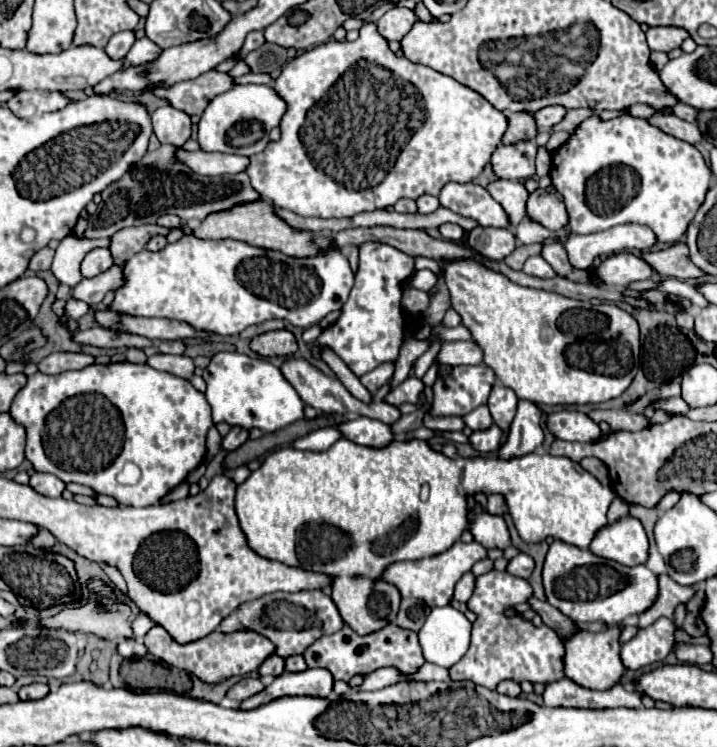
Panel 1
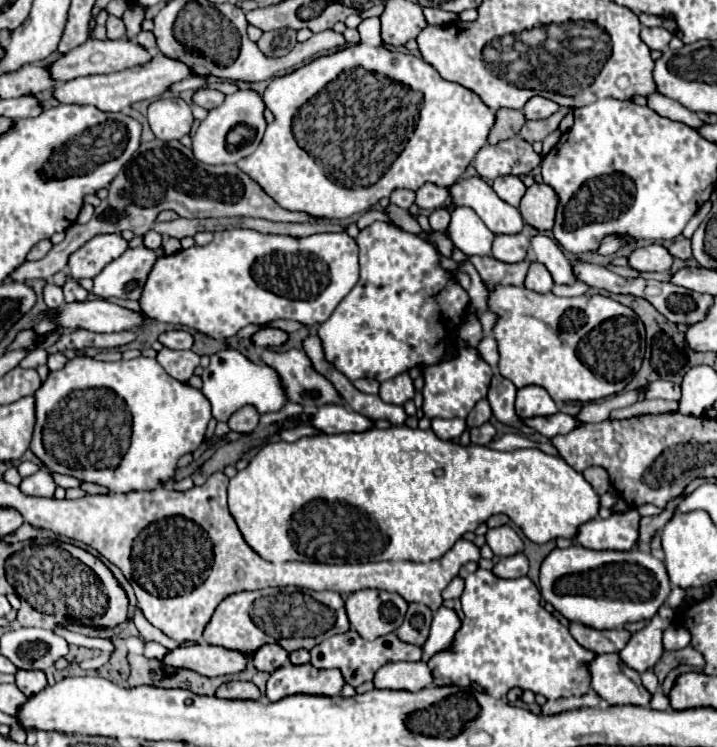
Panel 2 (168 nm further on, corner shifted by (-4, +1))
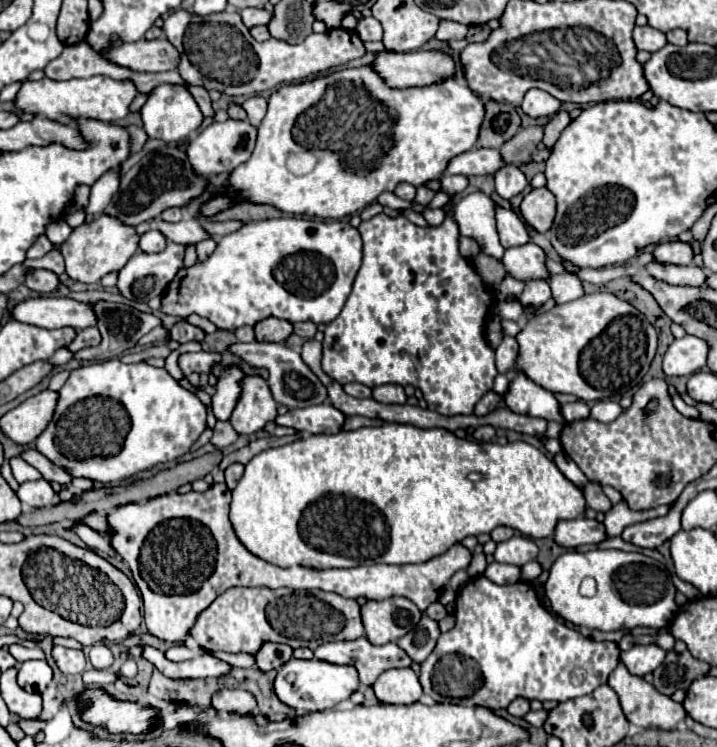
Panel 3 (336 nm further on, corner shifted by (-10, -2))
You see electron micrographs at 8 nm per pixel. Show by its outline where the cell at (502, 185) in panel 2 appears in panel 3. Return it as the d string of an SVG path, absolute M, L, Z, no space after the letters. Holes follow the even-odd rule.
M507 164L503 166L501 170L495 172L495 188L497 188L497 194L505 200L511 200L513 196L521 194L527 186L527 178L525 174L513 166L513 164Z

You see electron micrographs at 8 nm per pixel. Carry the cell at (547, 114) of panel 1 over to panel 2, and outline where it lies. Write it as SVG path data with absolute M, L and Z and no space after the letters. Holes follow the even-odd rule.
M535 95L535 97L531 97L531 99L525 103L523 113L525 113L527 119L547 119L547 117L553 115L557 109L559 109L557 103L549 101L549 99L545 99L545 97Z

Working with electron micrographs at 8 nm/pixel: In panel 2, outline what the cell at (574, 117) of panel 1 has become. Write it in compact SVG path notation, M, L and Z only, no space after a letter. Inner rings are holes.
M557 111L553 113L551 117L547 119L539 119L539 121L527 121L521 131L519 131L519 137L527 143L535 143L535 141L543 141L551 131L555 131L559 127L559 121L563 119L563 115L569 113L569 111Z

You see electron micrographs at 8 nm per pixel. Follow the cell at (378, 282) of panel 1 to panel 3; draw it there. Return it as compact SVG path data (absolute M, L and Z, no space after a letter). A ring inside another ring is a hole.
M449 210L447 212L447 218L445 222L439 226L439 228L419 228L415 226L413 222L409 222L405 216L397 216L397 218L389 218L385 214L377 214L375 218L367 220L367 222L361 222L359 226L359 234L363 238L363 264L359 268L359 274L355 278L355 284L353 284L353 292L351 296L347 298L341 314L327 324L325 328L325 338L323 338L323 370L333 378L337 380L339 384L347 384L347 382L361 382L369 388L375 388L375 386L381 386L381 384L413 384L417 388L421 388L423 397L427 402L427 406L443 416L457 416L457 414L463 414L463 416L469 416L473 414L473 408L475 404L493 388L493 380L497 376L497 368L495 368L495 352L493 348L487 344L485 340L485 318L487 314L491 312L491 304L493 304L493 298L491 294L487 292L485 284L481 282L479 274L475 272L473 264L467 262L465 258L459 256L459 250L457 250L457 240L459 240L459 232L457 232L457 224L453 220L453 212Z

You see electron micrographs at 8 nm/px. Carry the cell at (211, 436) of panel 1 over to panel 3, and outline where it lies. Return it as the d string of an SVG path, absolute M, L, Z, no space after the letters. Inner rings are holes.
M325 402L319 406L309 406L309 408L299 408L299 410L289 410L285 416L277 416L275 424L277 426L291 426L297 432L307 432L307 434L337 434L343 430L347 416L339 412L333 404Z

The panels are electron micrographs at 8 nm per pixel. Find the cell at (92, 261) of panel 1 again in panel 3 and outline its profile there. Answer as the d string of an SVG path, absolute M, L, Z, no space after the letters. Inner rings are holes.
M105 214L91 224L81 224L79 228L75 228L69 240L61 246L61 254L65 258L69 278L83 284L95 284L105 274L121 270L123 264L133 254L137 254L137 250L139 250L139 236L135 234L135 228L123 226L117 218L111 218Z

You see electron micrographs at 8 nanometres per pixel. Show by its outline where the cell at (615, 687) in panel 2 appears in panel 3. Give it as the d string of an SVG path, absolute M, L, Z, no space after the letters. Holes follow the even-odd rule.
M619 664L607 682L613 692L619 696L619 704L623 708L623 714L627 716L627 720L639 728L663 728L663 730L671 730L677 726L679 720L683 720L687 716L685 708L677 702L673 702L669 696L663 696L661 692L655 690L653 684L645 682L641 676L633 676L631 672L627 672L627 668L623 664Z

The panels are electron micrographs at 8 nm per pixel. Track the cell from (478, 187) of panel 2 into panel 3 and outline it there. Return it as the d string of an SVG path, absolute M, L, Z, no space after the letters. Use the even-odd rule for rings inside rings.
M495 204L495 220L497 220L497 232L499 232L503 248L521 246L521 244L529 242L525 222L511 208L507 210L507 208Z

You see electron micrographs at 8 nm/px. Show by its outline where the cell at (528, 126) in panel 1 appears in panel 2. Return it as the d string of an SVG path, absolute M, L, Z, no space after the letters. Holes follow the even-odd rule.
M499 109L495 113L495 125L493 129L489 131L489 143L499 143L503 139L511 139L519 133L519 129L525 125L525 115L523 111L517 111L517 109Z

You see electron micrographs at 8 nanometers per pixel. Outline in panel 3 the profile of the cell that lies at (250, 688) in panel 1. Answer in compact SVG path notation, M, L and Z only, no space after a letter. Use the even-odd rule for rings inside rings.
M225 688L215 692L211 700L213 708L219 712L235 712L235 714L247 714L257 710L257 700L251 696L247 690L237 690L237 688Z

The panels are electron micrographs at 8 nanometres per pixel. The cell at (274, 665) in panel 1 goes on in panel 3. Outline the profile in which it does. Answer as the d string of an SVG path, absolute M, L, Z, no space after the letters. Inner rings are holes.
M267 642L257 652L255 660L257 660L259 670L269 672L269 670L279 670L285 662L291 660L291 656L293 656L293 650L287 644L271 644L271 642Z

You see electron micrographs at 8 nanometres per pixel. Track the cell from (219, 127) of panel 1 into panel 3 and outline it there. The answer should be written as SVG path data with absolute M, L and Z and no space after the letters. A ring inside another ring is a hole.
M225 120L225 122L213 122L209 124L187 148L189 162L193 170L201 176L211 176L211 174L223 174L223 172L233 172L239 164L247 162L257 140L257 128L249 120Z

